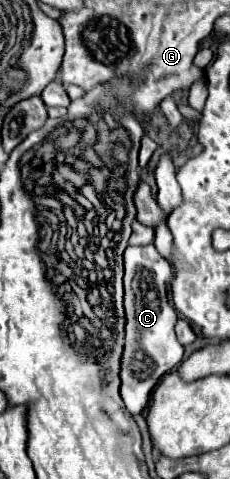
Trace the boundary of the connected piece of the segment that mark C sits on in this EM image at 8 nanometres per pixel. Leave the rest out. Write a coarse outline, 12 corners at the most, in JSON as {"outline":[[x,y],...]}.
{"outline":[[123,252],[121,398],[141,414],[183,360],[167,288],[173,266]]}

